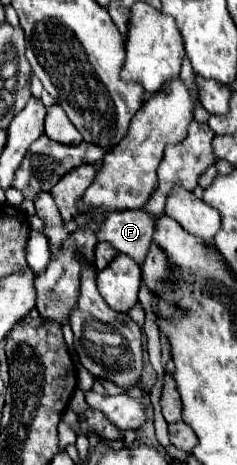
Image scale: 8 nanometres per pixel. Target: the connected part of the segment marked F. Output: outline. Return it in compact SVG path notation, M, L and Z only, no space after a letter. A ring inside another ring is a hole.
M125 209L105 215L95 237L97 243L105 241L141 265L143 253L147 253L147 247L151 245L153 231L155 219L151 219L151 215L143 215L139 209Z

